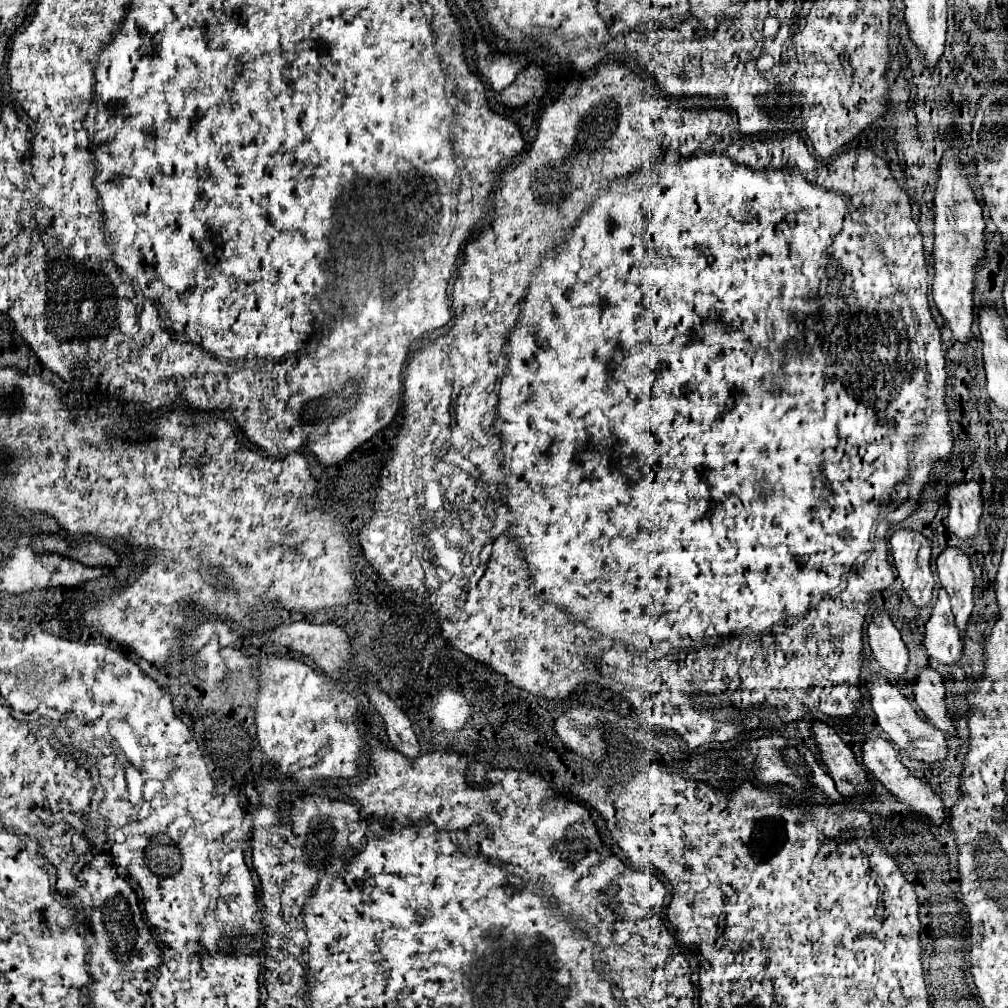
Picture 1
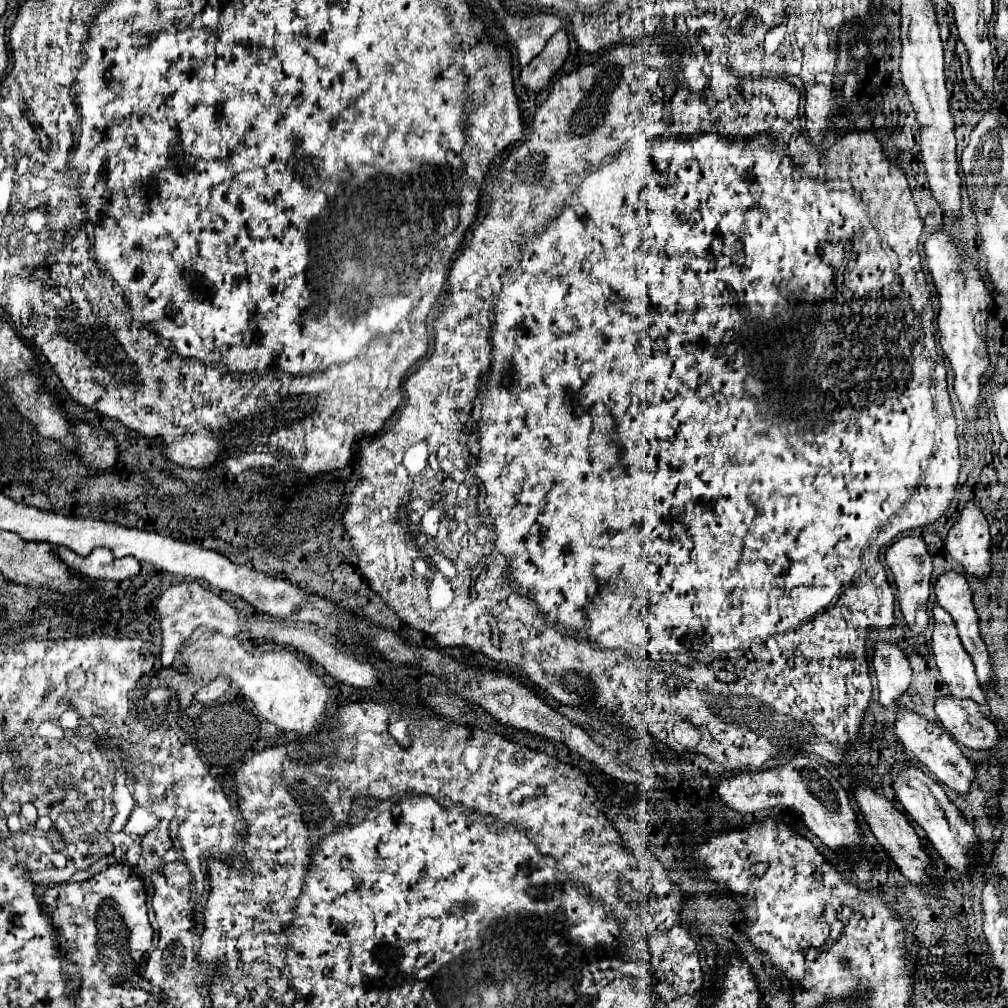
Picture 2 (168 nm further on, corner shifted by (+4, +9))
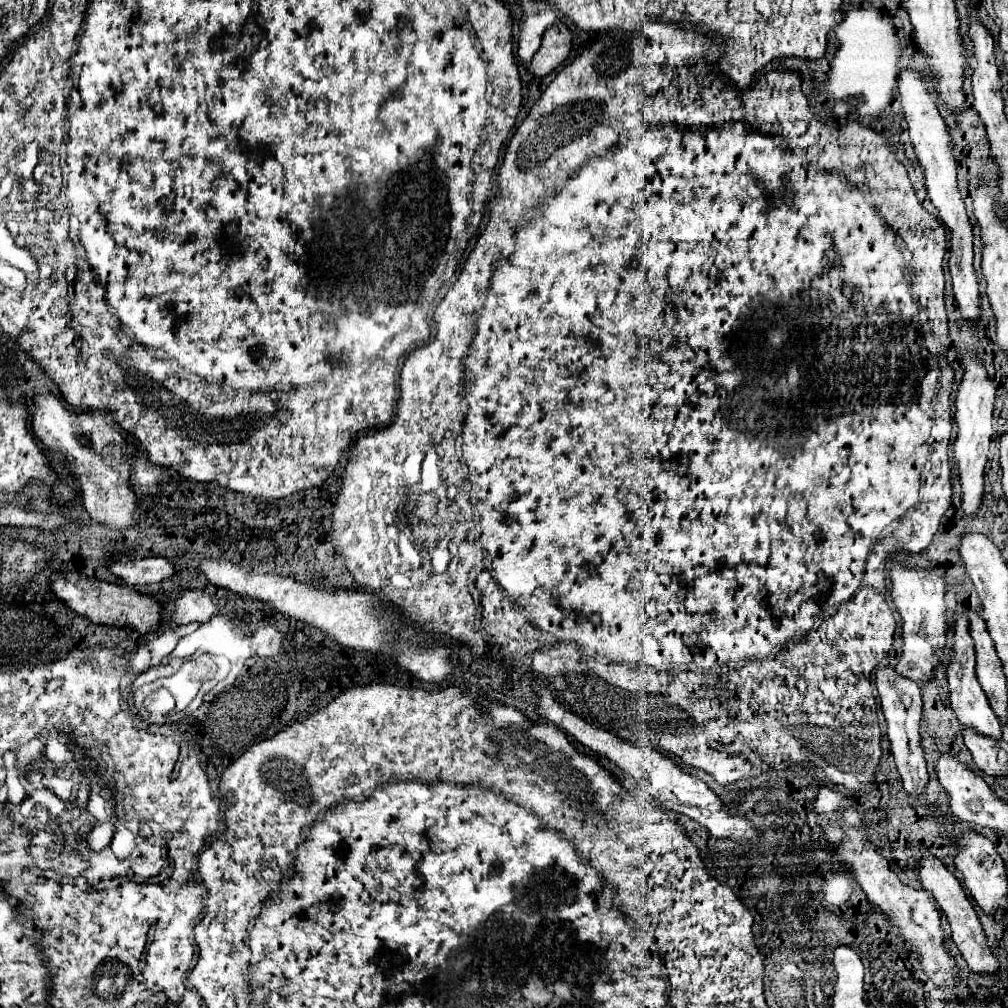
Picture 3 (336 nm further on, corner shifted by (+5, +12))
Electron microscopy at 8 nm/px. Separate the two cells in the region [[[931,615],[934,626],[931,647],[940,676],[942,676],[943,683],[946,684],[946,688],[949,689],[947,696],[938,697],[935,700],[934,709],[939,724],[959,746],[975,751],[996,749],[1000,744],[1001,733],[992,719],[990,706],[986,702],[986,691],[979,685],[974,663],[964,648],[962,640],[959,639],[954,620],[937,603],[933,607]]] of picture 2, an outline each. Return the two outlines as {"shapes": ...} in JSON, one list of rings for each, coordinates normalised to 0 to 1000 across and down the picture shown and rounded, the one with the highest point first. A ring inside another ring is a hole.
{"shapes":[[[[930,598],[928,602],[926,602],[924,610],[927,621],[924,632],[924,642],[926,643],[928,658],[932,664],[933,671],[935,671],[936,678],[938,679],[938,683],[941,684],[941,689],[949,693],[965,693],[965,695],[968,695],[970,700],[973,701],[974,709],[978,710],[978,712],[984,712],[982,700],[978,696],[978,686],[971,680],[966,658],[964,653],[962,653],[962,649],[959,648],[956,643],[954,635],[951,634],[946,615],[944,615],[941,608]]],[[[939,688],[931,691],[927,698],[928,709],[932,718],[951,740],[956,740],[967,745],[983,745],[991,741],[993,727],[984,712],[974,709],[973,701],[965,693],[949,693]]]]}

